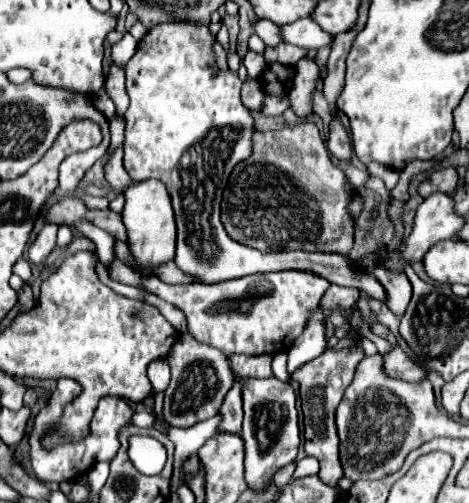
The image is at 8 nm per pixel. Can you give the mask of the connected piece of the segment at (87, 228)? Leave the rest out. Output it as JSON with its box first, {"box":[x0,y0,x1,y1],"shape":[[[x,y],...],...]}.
{"box":[73,220,113,266],"shape":[[[79,220],[73,224],[73,228],[77,228],[79,232],[83,232],[85,238],[89,238],[95,244],[95,252],[101,258],[101,262],[107,266],[113,258],[113,236],[109,236],[105,230],[97,228],[93,222],[89,220]]]}

